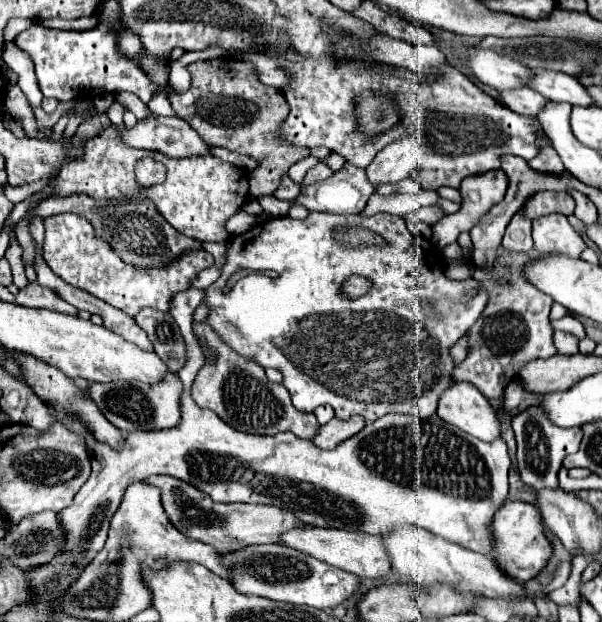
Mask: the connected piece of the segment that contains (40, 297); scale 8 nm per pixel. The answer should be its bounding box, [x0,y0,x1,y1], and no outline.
[16,282,76,316]

